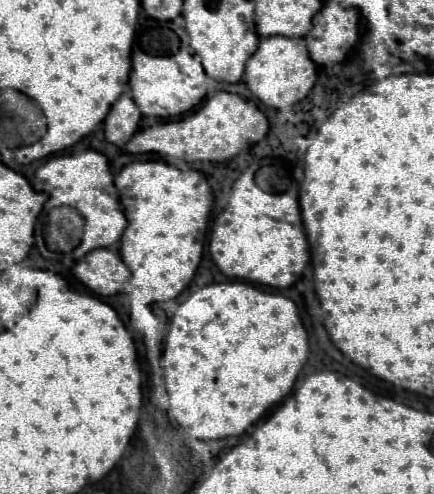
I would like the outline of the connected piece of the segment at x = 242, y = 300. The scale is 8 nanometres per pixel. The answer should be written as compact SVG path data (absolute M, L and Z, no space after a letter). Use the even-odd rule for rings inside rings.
M202 258L201 263L197 269L195 277L191 284L178 296L177 299L168 300L165 302L157 303L151 306L148 313L148 319L153 319L155 330L165 333L165 350L163 350L163 378L165 378L165 392L167 392L167 400L169 400L169 416L193 438L199 438L199 440L219 440L219 438L227 438L227 436L239 436L243 434L253 422L257 422L261 418L261 414L265 412L267 406L279 402L281 398L285 398L291 388L293 388L293 382L297 380L297 374L299 370L303 368L305 360L307 360L307 352L309 352L309 346L307 346L307 332L305 328L301 326L299 322L299 316L297 316L297 310L295 310L295 304L281 296L281 294L267 294L267 292L261 292L259 288L255 286L249 286L245 282L227 282L233 280L223 274L216 267L213 258ZM159 308L164 311L166 316L170 319L159 318Z

